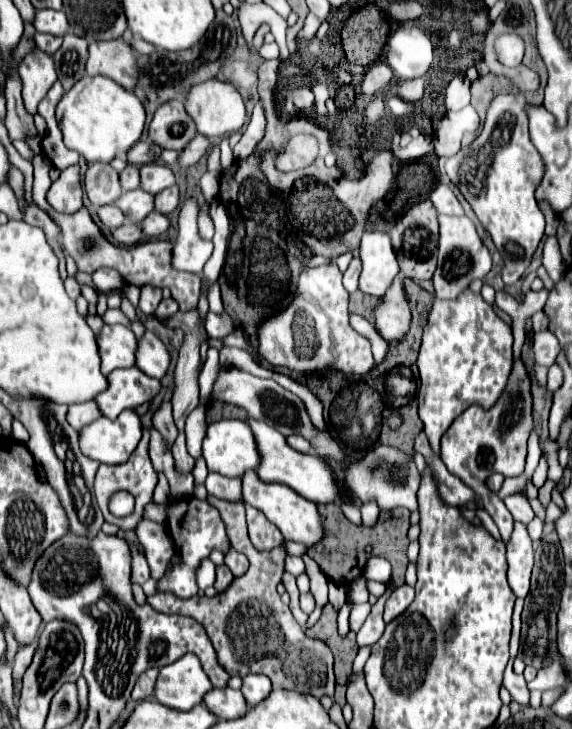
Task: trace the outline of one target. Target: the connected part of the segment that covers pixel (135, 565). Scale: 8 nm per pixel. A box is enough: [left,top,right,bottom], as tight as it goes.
[130,544,150,584]

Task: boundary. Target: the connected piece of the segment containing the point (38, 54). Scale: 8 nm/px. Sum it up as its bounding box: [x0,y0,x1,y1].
[18,48,56,114]

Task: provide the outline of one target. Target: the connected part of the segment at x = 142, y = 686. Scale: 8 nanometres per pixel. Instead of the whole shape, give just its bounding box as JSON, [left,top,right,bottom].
[132,668,158,702]

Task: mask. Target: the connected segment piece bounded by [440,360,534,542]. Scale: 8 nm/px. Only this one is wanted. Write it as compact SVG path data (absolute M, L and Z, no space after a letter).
M520 360L514 364L508 386L494 408L484 410L482 406L470 406L468 410L476 410L476 418L464 418L464 416L460 418L460 426L456 426L456 432L460 432L460 450L448 450L448 434L442 436L442 450L440 450L442 462L466 486L470 486L478 496L482 496L484 510L492 516L494 524L500 528L504 542L508 542L514 530L514 518L504 506L504 502L492 490L488 490L484 480L494 472L500 472L507 477L516 477L524 472L526 442L534 428L530 386L532 386L532 380L526 372L524 362Z

